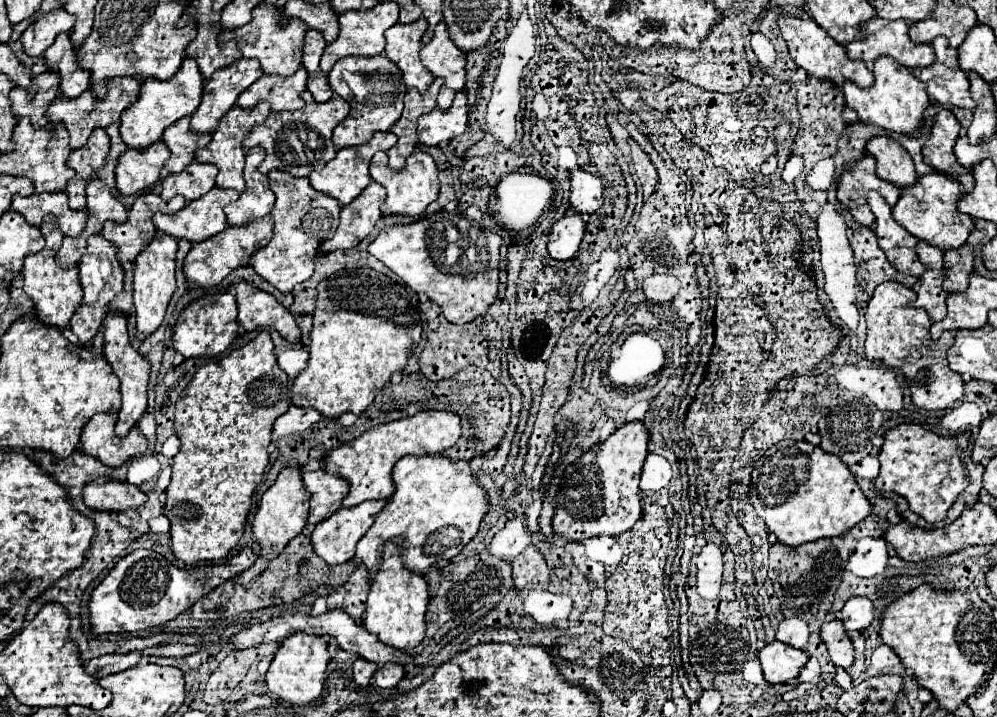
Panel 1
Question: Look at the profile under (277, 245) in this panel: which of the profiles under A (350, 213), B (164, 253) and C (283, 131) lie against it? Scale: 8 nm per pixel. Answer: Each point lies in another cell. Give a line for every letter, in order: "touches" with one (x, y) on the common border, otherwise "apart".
A: touches (335, 229)
B: apart
C: touches (287, 172)

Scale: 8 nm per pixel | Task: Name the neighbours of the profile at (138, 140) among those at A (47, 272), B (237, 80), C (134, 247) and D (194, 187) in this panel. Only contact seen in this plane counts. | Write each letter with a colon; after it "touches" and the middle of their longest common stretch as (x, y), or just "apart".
A: apart
B: touches (201, 97)
C: apart
D: apart

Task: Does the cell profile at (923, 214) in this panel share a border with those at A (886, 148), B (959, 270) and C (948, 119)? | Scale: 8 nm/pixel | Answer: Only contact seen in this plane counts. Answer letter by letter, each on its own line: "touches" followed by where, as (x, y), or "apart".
A: touches (910, 184)
B: touches (962, 244)
C: touches (951, 178)

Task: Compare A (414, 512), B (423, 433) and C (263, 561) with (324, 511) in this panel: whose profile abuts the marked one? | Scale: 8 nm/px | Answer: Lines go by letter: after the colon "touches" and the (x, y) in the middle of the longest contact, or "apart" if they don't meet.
A: apart
B: touches (340, 477)
C: touches (310, 495)

